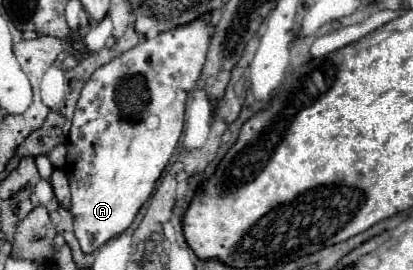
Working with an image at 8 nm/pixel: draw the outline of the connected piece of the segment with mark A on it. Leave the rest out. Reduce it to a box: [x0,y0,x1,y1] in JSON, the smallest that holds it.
[65,16,209,254]

